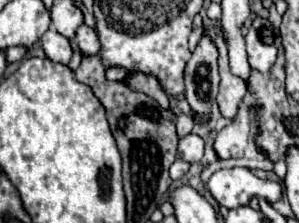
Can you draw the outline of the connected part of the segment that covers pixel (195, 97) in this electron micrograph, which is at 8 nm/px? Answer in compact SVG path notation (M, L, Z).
M204 31L202 39L198 41L192 59L186 65L184 73L186 81L186 99L194 113L202 117L210 115L210 105L218 95L218 49L214 39Z

